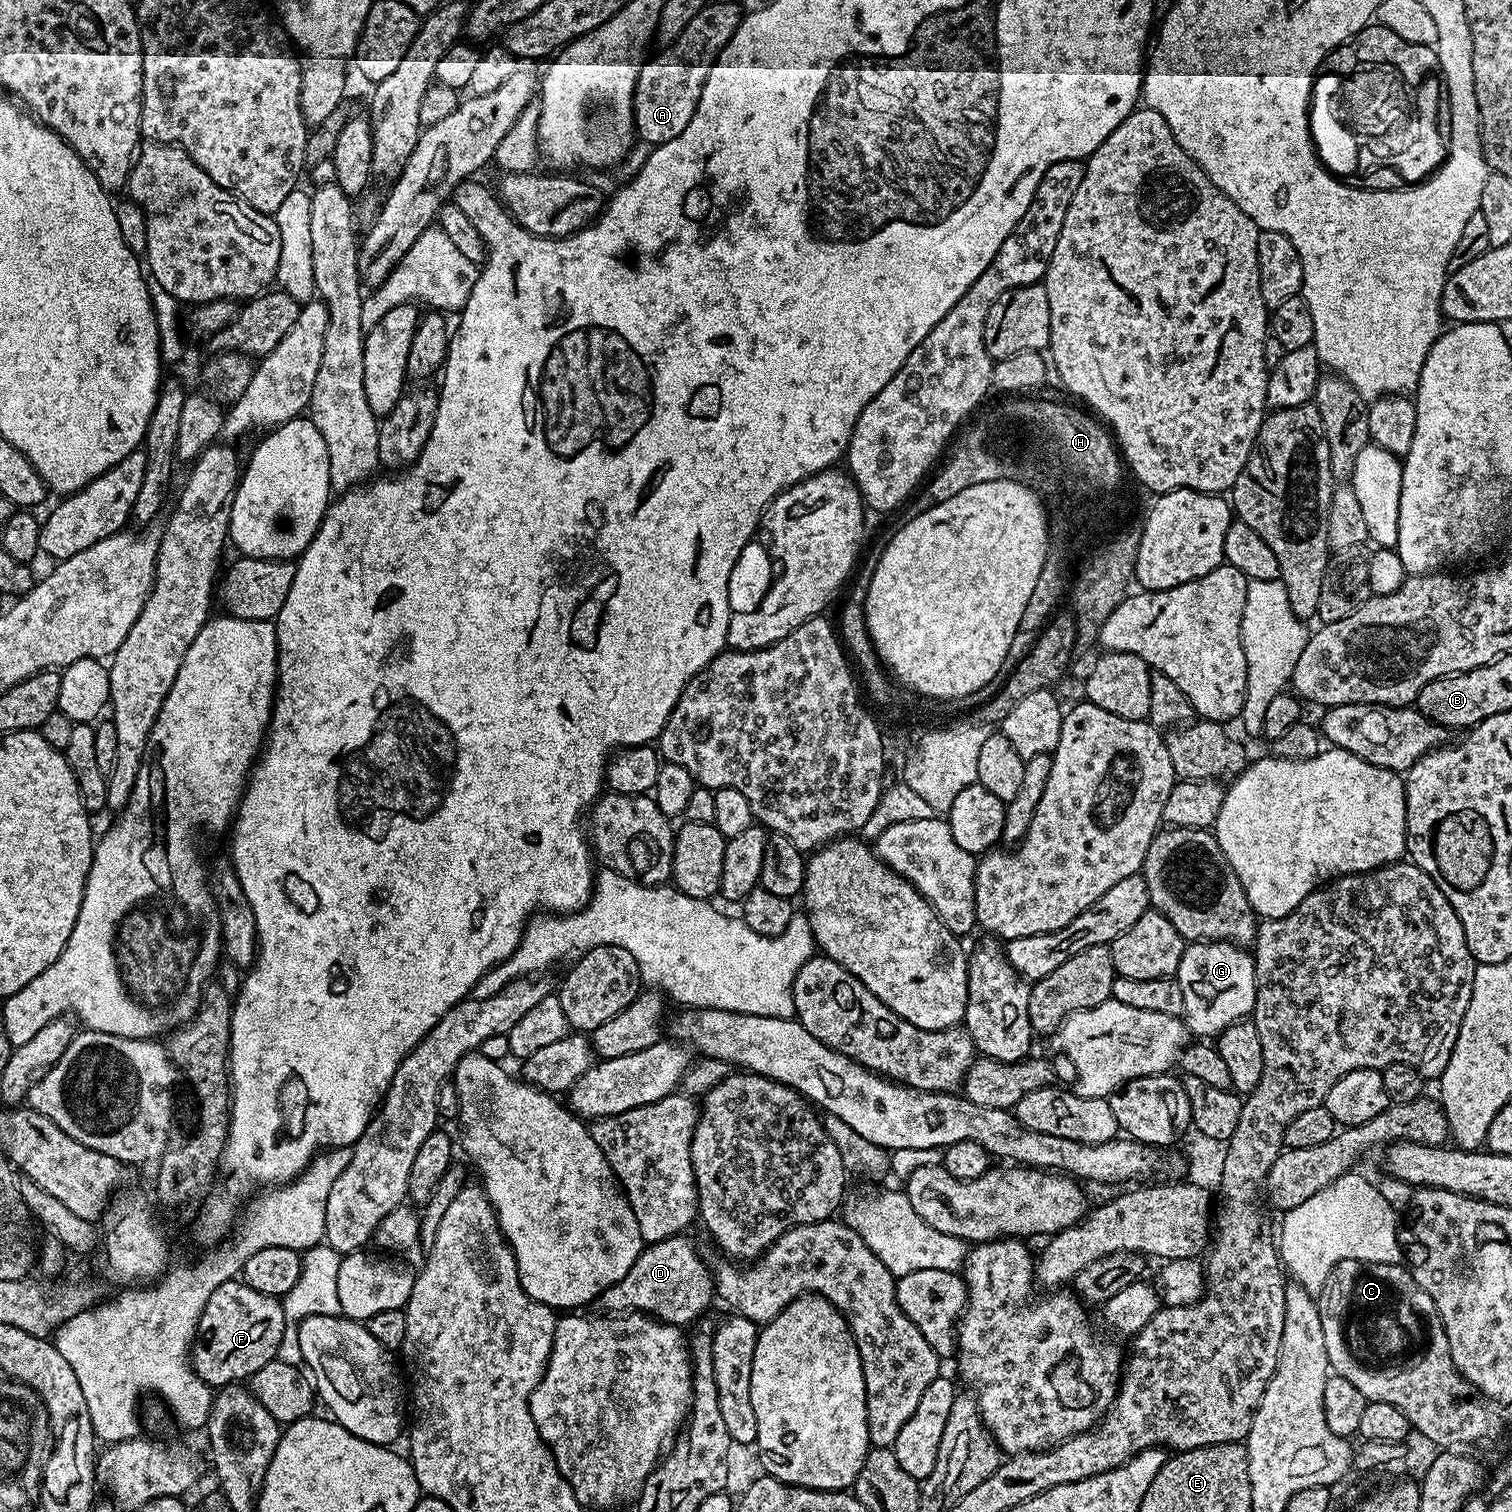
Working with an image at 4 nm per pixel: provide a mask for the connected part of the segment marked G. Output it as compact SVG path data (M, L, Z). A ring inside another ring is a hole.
M1201 940L1185 947L1174 979L1182 990L1182 1019L1193 1037L1215 1038L1222 1030L1245 1019L1256 1007L1256 961L1244 952L1247 951L1241 945L1231 944L1229 940Z

